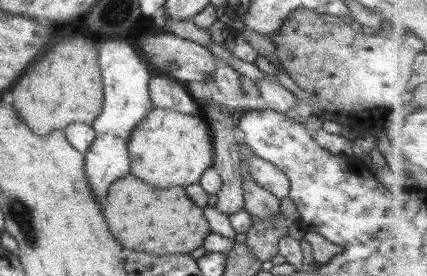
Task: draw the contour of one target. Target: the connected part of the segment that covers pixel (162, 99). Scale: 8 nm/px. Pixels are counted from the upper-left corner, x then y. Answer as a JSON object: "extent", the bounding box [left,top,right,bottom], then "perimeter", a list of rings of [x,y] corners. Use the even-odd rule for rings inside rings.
{"extent":[147,74,200,116],"perimeter":[[[152,74],[147,89],[152,107],[177,111],[183,115],[200,116],[200,107],[180,82],[163,75]]]}

